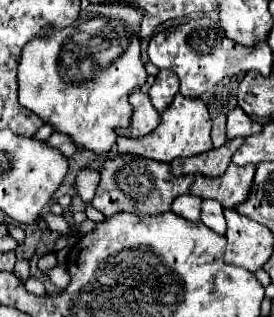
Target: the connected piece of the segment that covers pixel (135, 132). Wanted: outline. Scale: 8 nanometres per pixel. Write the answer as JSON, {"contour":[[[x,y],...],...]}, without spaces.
{"contour":[[[137,91],[133,93],[133,115],[131,115],[131,125],[121,131],[121,135],[131,135],[131,137],[143,137],[151,133],[159,125],[161,117],[157,109],[151,105],[151,99],[147,93]]]}

